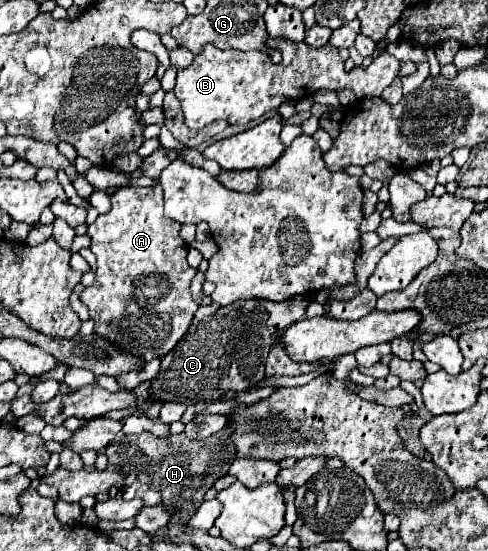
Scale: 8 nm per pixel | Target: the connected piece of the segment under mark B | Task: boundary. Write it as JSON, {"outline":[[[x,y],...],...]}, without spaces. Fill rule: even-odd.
{"outline":[[[268,39],[268,43],[284,51],[284,61],[272,63],[272,59],[262,51],[242,53],[230,49],[218,55],[216,47],[204,47],[200,57],[194,57],[190,67],[178,71],[174,93],[182,105],[188,127],[200,129],[216,119],[224,119],[230,125],[246,125],[280,107],[284,99],[302,99],[318,89],[350,89],[358,99],[378,97],[400,75],[400,61],[390,53],[374,57],[372,65],[366,69],[354,67],[346,73],[344,61],[332,45],[314,49],[306,43],[292,43],[286,39]]]}

